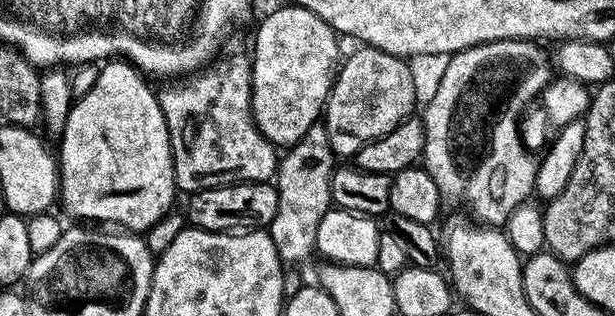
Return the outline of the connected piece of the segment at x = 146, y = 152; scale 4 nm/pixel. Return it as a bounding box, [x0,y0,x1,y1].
[60,62,180,234]

